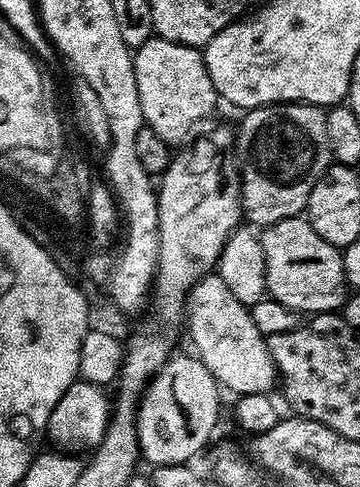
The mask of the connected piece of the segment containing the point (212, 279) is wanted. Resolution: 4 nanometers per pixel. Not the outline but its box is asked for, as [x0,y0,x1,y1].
[184,275,278,395]

